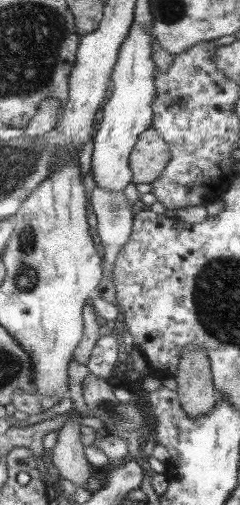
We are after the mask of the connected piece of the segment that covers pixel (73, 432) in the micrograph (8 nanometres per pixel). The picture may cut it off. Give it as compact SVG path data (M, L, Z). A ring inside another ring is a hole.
M72 412L57 431L55 446L50 451L51 463L58 474L76 486L85 489L85 481L91 476L91 465L83 454L83 446L78 439L80 416Z

